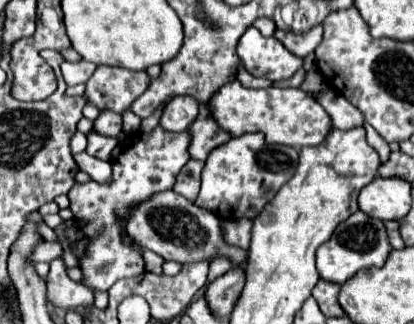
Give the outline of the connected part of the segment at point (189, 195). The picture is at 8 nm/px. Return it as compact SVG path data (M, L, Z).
M188 161L174 183L174 191L182 197L186 197L188 201L194 201L198 197L200 191L200 171L202 171L204 163L202 161Z

